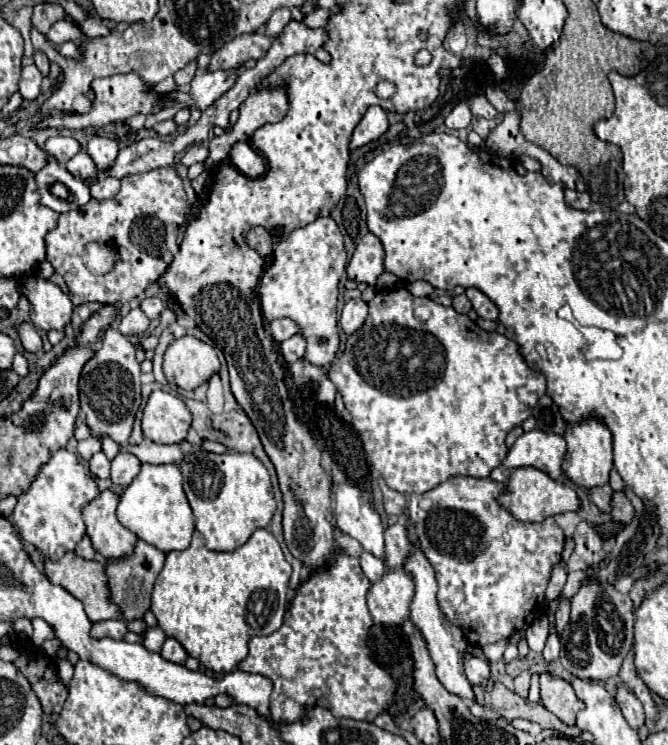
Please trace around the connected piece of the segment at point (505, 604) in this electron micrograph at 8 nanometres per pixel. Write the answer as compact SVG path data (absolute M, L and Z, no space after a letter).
M452 476L424 494L412 494L408 504L408 516L416 526L420 546L436 572L440 610L454 626L466 630L462 634L468 642L480 646L506 640L510 634L528 628L544 614L544 590L552 566L560 562L564 546L564 532L554 518L542 522L516 520L512 512L498 502L498 496L504 490L504 484L494 482L492 478Z

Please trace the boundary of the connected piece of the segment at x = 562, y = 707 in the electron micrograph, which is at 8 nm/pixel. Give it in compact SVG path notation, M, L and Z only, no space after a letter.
M548 672L540 674L540 694L542 694L542 704L570 726L576 720L576 712L584 708L584 704L576 698L572 686L566 680L552 676Z

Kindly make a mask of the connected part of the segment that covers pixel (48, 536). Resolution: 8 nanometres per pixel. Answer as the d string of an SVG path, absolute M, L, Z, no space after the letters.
M64 448L56 450L50 460L40 466L30 488L18 496L18 504L12 512L12 524L20 532L22 540L34 544L44 558L58 560L64 552L74 550L84 538L86 526L82 520L82 510L86 504L96 500L98 494L98 484L84 468L78 454Z

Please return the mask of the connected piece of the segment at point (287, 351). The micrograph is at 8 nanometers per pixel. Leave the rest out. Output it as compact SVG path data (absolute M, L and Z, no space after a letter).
M296 334L296 336L288 338L286 342L280 344L280 352L282 352L282 356L284 356L284 360L288 364L292 364L296 360L302 360L304 352L306 352L306 340L304 340L304 336Z

